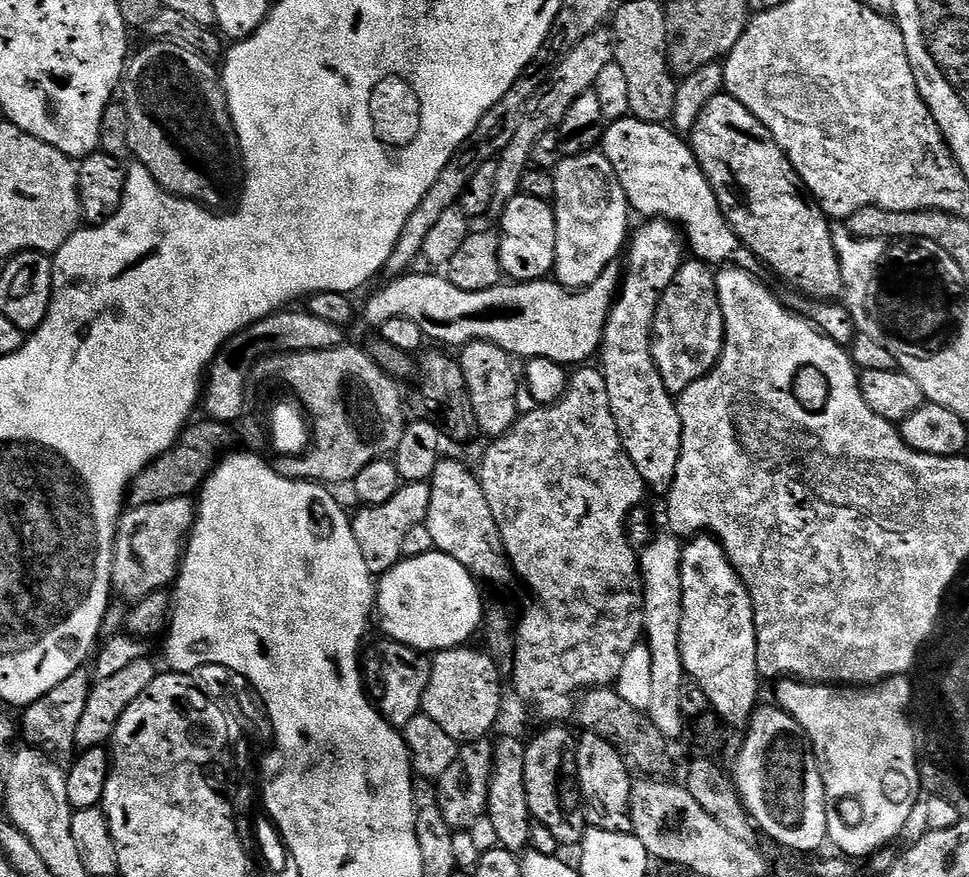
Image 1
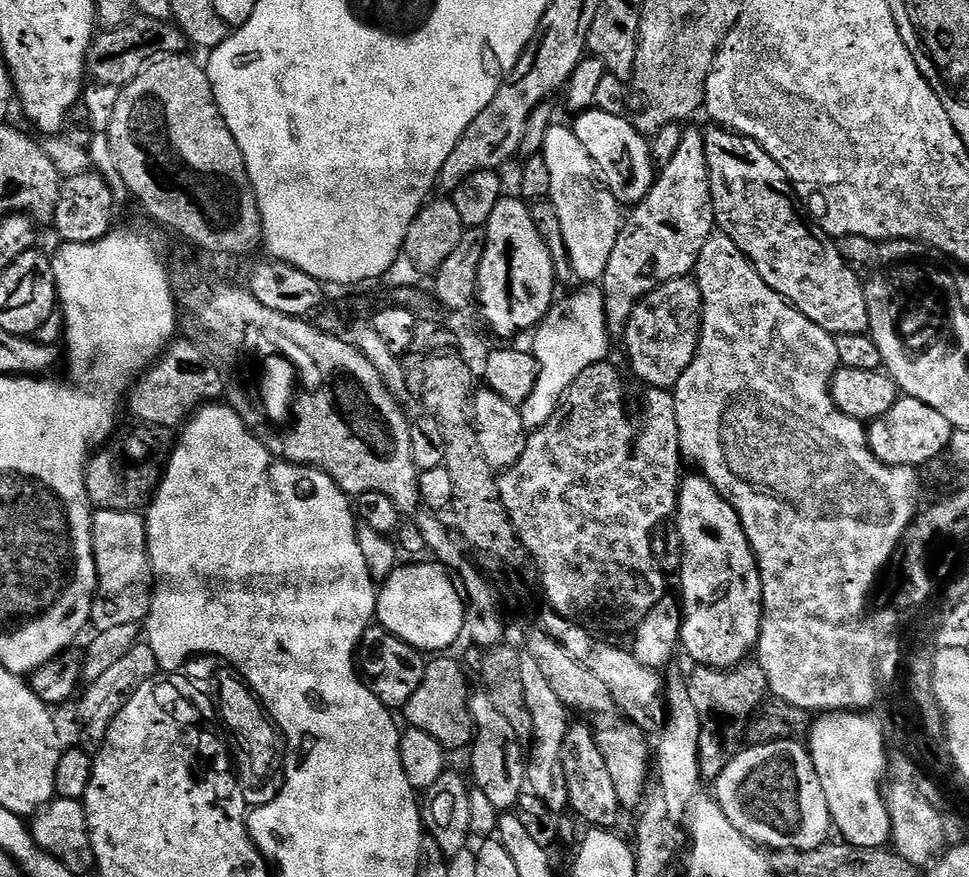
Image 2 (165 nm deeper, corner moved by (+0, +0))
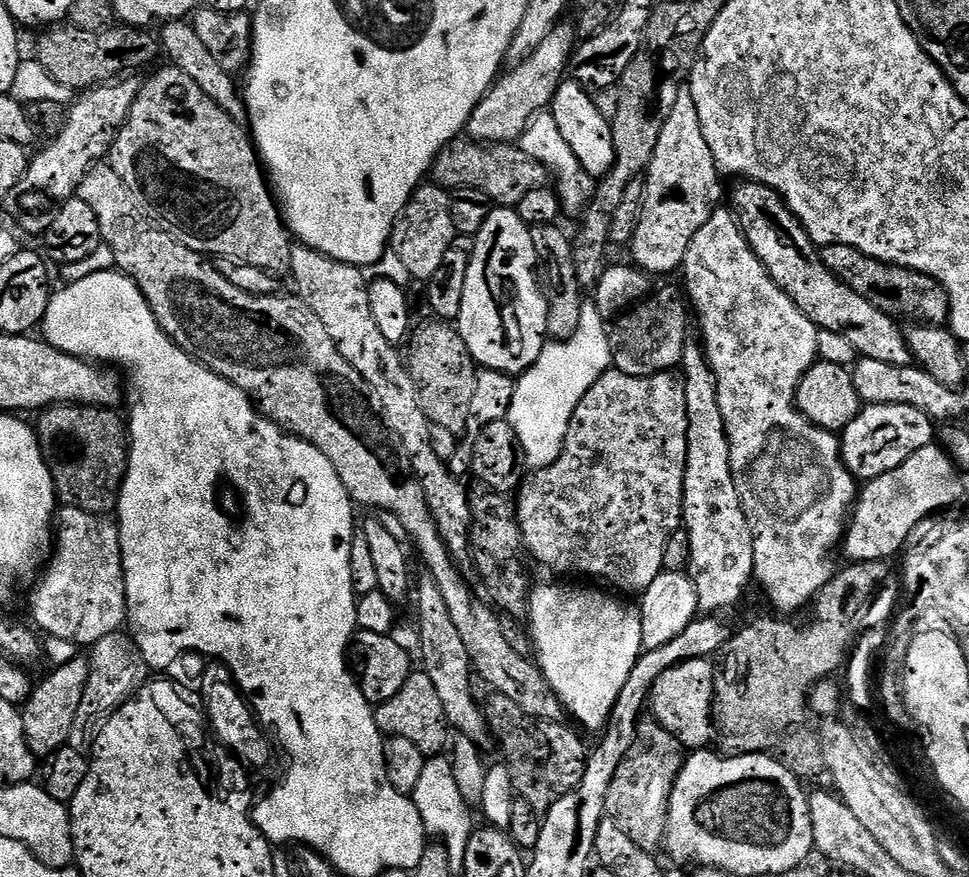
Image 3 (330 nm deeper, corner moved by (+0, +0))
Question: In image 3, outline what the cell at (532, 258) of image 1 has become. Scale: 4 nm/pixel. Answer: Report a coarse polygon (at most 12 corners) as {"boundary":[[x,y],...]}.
{"boundary":[[493,207],[458,327],[480,368],[542,354],[548,298],[532,228]]}

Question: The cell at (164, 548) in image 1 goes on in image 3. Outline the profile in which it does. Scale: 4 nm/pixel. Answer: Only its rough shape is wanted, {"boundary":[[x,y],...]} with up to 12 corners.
{"boundary":[[64,506],[28,600],[41,633],[125,627],[120,529]]}

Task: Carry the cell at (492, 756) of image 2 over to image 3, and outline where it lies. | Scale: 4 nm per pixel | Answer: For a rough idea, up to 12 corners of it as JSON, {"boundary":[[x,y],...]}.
{"boundary":[[414,584],[418,664],[449,725],[490,740],[474,669],[438,584]]}

